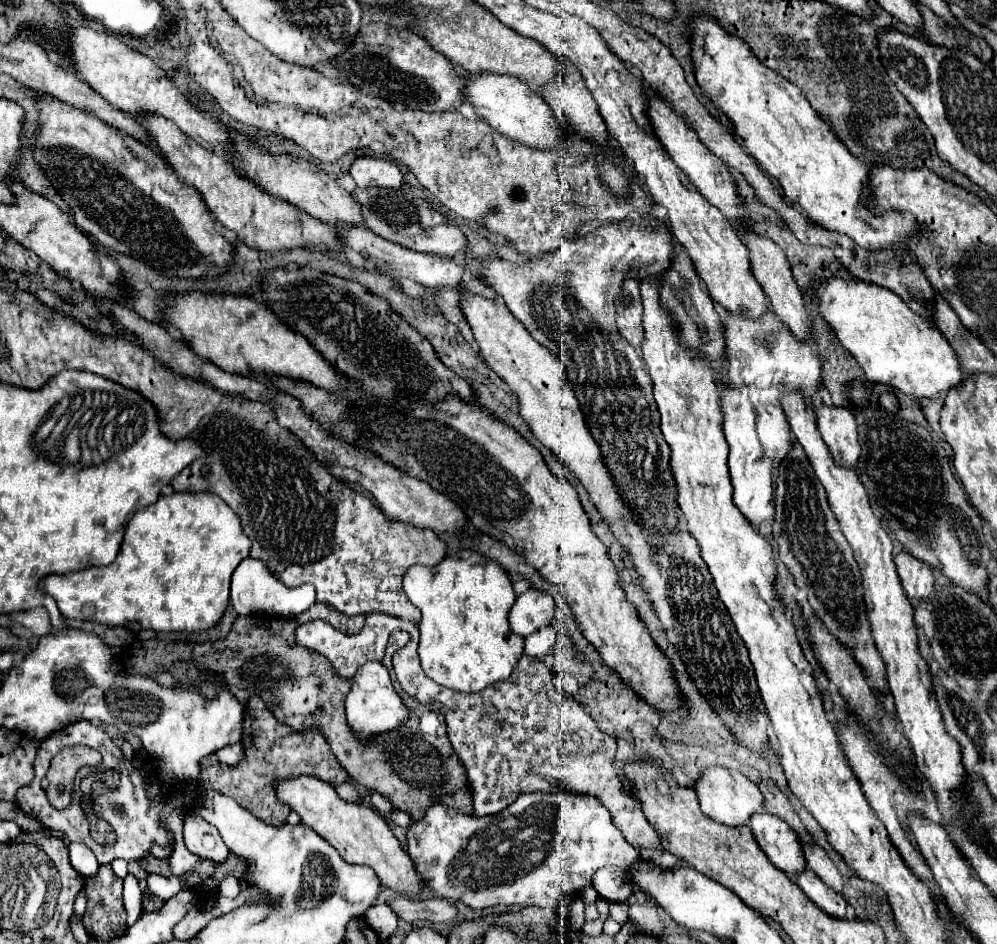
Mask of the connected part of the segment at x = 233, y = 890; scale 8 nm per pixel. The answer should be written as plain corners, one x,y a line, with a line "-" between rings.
228,874
220,884
218,884
218,894
226,896
226,898
236,898
240,892
240,882
236,880
236,876

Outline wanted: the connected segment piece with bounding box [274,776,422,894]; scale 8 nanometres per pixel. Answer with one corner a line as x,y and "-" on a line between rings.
296,776
286,780
276,780
274,784
276,784
274,786
276,798
282,804
290,806
290,810
294,810
306,826
310,826
324,840
328,840
346,862
370,866
376,874
380,874
380,882
384,888
394,888
414,894
420,892
422,880
420,876
416,876
410,856
400,848
400,842
392,834
390,826
376,810
364,804
342,800
332,784
314,776

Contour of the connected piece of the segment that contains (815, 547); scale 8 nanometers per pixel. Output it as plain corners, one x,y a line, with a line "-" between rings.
796,442
788,460
780,464
776,478
776,516
772,524
772,534
778,544
780,560
786,564
798,588
806,590
808,602
814,612
820,616
824,626
846,646
852,648
852,654
866,668
870,684
886,694
884,664
880,664
880,654
868,636
866,608
862,602
860,588
860,570
852,556
850,544
844,540
838,520
826,502
826,492
816,478
804,448

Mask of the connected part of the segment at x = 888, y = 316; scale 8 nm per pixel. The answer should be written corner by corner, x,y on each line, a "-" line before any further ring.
856,278
816,282
820,312
832,326
840,344
856,358
870,382
888,384
912,398
936,400
966,380
956,352
942,332
914,314
894,292

